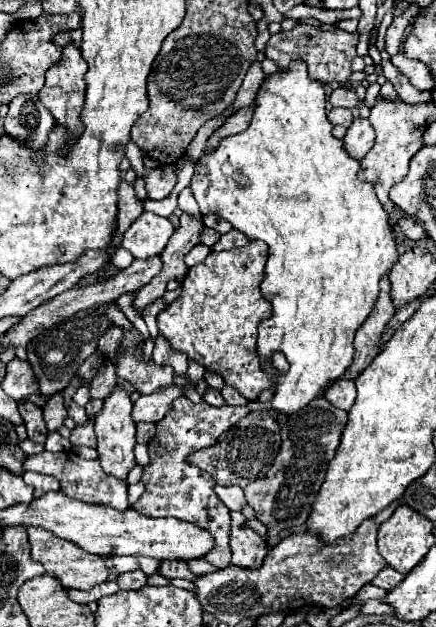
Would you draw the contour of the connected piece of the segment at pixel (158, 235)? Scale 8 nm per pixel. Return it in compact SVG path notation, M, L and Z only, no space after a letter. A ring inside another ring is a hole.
M143 212L131 228L123 234L121 246L133 254L133 258L151 258L161 254L167 246L171 234L175 232L169 218L157 216L153 212Z

